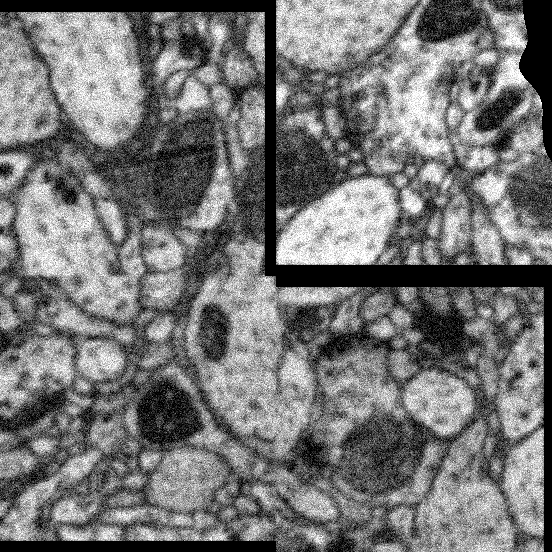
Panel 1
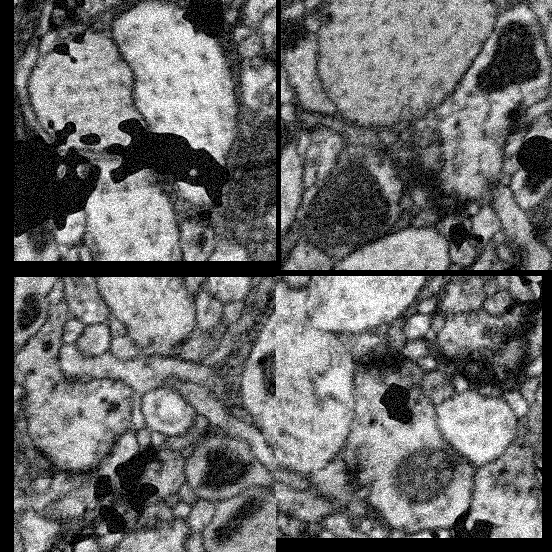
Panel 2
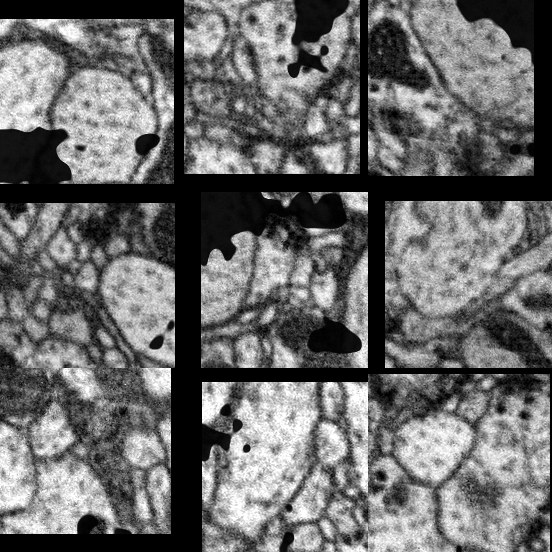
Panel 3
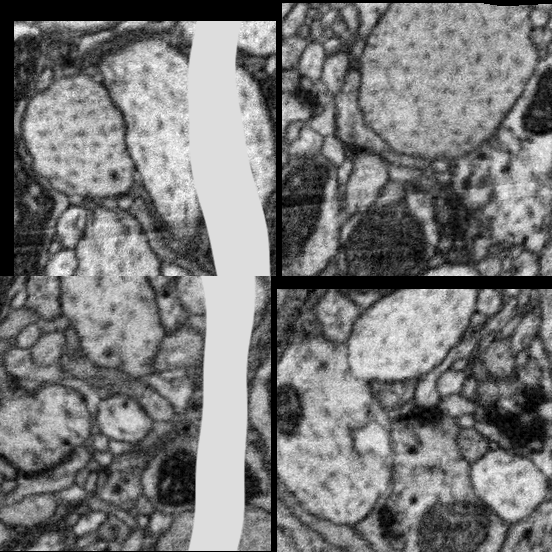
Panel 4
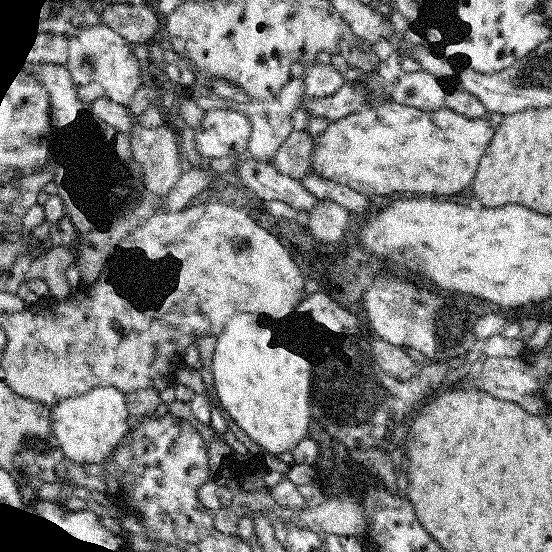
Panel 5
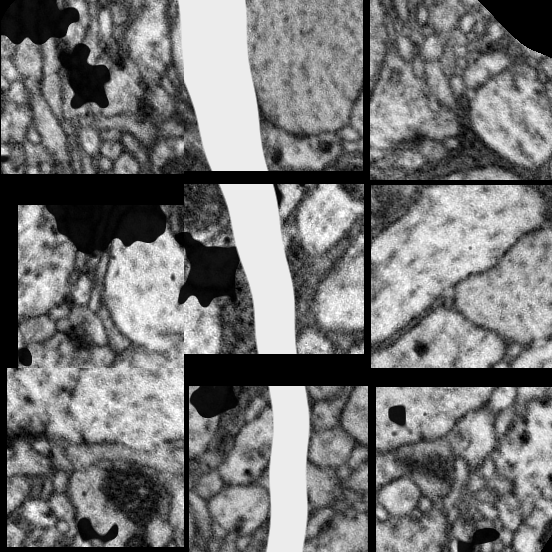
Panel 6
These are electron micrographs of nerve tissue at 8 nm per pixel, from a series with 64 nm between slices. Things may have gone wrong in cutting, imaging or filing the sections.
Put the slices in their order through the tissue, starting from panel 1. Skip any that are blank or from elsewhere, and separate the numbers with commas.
1, 4, 2, 3, 5, 6

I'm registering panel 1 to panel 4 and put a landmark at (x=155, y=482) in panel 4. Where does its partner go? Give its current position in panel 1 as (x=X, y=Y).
(x=139, y=421)

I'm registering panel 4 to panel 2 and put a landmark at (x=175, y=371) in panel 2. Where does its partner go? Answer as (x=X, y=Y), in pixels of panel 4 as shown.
(x=135, y=381)

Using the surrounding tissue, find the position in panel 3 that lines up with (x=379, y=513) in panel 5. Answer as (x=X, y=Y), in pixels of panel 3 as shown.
(x=438, y=130)

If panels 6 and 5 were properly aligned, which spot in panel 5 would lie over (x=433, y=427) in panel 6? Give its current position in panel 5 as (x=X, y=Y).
(x=393, y=117)

